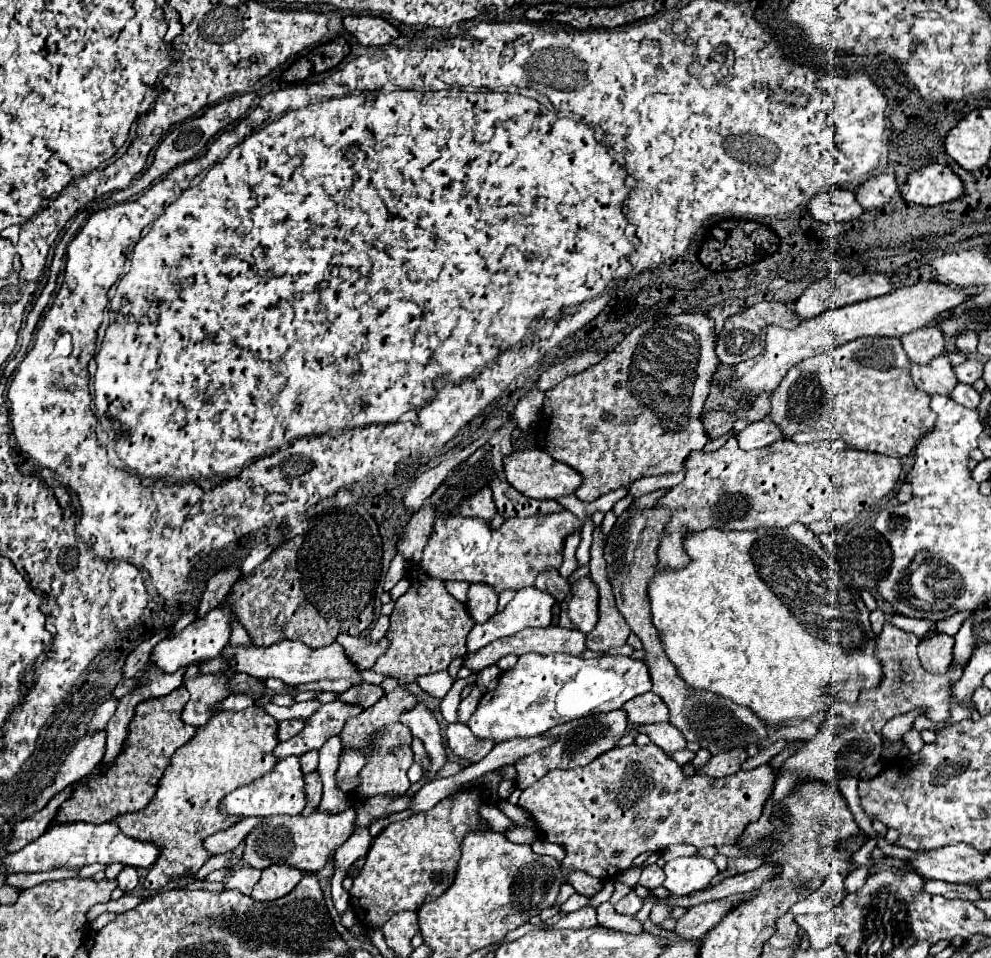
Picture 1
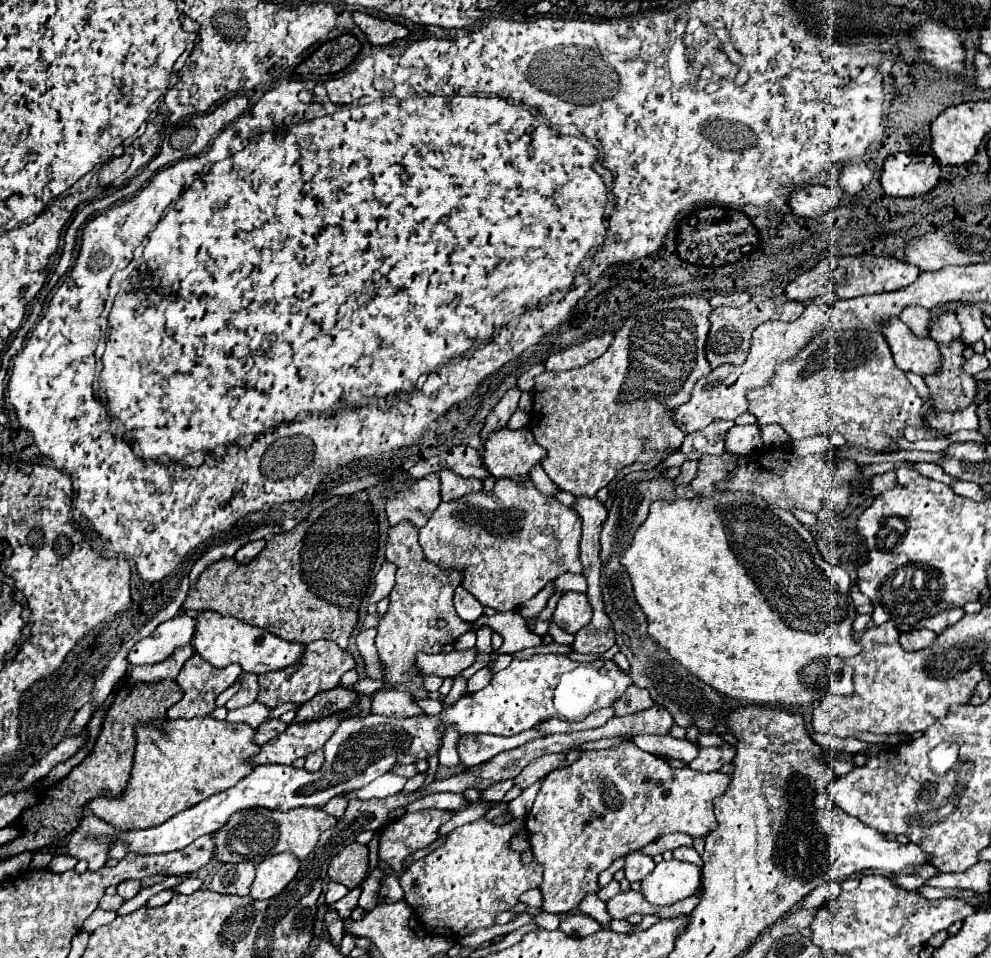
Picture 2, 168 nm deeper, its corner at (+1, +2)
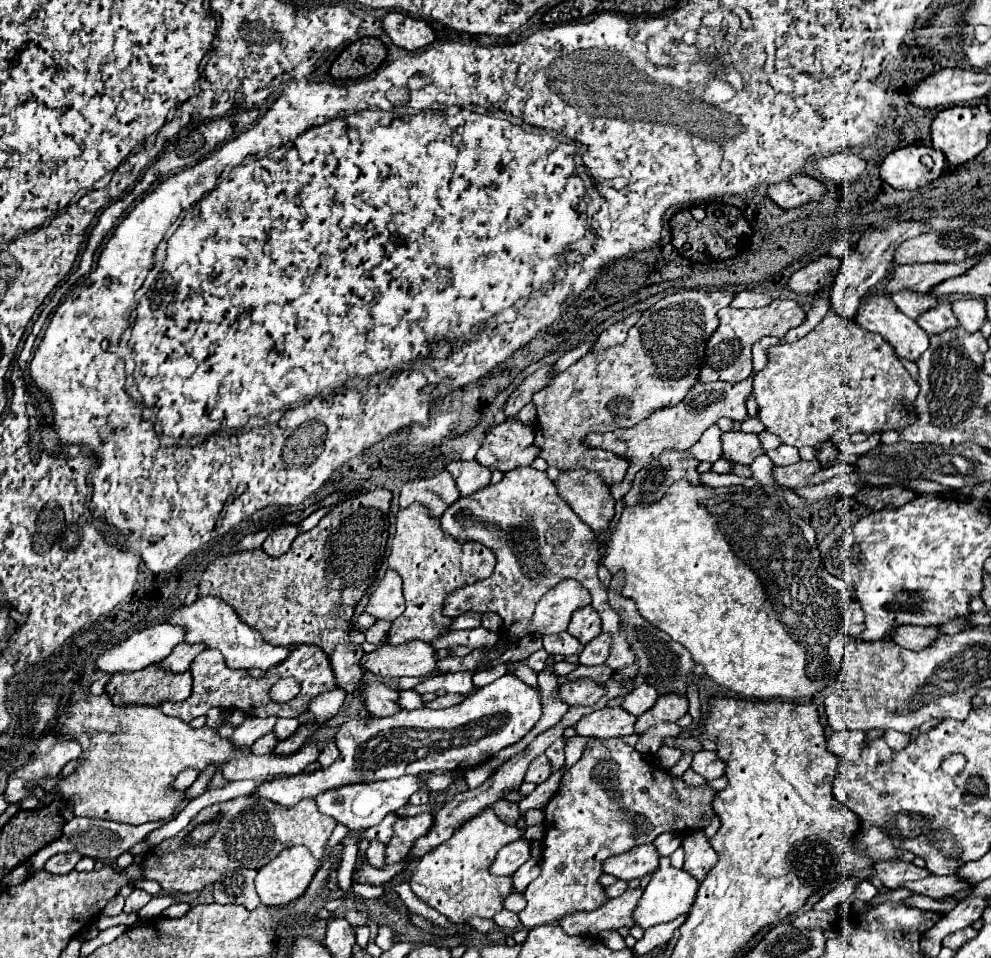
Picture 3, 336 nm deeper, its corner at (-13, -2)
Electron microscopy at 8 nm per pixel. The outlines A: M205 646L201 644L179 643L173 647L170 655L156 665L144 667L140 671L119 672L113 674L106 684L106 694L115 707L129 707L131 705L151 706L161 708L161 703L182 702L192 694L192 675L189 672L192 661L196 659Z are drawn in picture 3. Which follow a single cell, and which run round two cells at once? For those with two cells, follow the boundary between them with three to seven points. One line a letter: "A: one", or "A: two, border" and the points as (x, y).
A: two, border (156, 664), (167, 668), (171, 672), (188, 672)

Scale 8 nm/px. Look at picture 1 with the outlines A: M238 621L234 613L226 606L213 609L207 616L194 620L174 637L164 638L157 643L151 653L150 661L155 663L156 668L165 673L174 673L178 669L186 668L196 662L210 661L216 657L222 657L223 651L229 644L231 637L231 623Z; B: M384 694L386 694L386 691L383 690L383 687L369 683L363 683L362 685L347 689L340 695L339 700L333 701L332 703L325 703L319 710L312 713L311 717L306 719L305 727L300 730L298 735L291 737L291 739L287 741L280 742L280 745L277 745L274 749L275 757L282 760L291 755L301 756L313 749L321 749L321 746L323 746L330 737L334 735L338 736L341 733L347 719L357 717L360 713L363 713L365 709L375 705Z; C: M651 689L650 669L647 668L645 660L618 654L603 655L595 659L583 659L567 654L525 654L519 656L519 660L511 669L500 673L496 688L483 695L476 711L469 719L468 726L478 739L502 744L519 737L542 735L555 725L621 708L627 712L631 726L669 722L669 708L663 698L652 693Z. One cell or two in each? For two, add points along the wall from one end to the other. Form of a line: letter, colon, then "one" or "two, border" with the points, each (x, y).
A: one
B: two, border (339, 700), (358, 704), (363, 710)
C: two, border (650, 692), (647, 691), (633, 696), (621, 707)

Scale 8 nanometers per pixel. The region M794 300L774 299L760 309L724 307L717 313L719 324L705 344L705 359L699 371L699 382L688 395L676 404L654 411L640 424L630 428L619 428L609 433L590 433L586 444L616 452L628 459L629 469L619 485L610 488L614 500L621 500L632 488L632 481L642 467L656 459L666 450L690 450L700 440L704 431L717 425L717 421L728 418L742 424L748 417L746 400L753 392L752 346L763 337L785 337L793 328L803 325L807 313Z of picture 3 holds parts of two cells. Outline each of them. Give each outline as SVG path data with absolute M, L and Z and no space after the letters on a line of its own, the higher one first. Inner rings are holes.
M774 299L760 309L724 307L717 313L719 324L705 344L705 359L699 371L699 382L728 381L736 383L752 374L752 346L763 337L785 337L793 328L803 325L807 313L794 300Z
M751 374L736 383L724 380L711 383L698 382L676 406L654 411L634 427L619 428L603 434L590 433L586 440L587 446L616 452L616 455L628 459L629 469L624 481L610 488L613 499L623 499L632 488L632 481L636 473L648 465L653 458L656 459L657 456L660 456L661 452L690 450L690 447L700 440L704 431L717 425L717 421L722 418L728 418L740 422L740 424L749 418L748 411L746 411L746 400L752 395L754 376Z

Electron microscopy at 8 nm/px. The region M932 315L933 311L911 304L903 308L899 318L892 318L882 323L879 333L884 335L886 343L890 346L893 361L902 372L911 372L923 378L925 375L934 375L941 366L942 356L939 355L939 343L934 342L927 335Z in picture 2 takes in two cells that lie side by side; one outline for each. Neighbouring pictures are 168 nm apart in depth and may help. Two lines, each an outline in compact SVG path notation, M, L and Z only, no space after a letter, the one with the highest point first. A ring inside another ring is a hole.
M911 304L903 308L899 318L910 328L910 331L914 332L914 335L929 338L927 328L929 327L932 315L933 311L917 304Z
M900 318L882 323L879 333L884 335L893 361L902 372L911 372L923 378L925 375L934 375L941 366L939 343L914 335Z

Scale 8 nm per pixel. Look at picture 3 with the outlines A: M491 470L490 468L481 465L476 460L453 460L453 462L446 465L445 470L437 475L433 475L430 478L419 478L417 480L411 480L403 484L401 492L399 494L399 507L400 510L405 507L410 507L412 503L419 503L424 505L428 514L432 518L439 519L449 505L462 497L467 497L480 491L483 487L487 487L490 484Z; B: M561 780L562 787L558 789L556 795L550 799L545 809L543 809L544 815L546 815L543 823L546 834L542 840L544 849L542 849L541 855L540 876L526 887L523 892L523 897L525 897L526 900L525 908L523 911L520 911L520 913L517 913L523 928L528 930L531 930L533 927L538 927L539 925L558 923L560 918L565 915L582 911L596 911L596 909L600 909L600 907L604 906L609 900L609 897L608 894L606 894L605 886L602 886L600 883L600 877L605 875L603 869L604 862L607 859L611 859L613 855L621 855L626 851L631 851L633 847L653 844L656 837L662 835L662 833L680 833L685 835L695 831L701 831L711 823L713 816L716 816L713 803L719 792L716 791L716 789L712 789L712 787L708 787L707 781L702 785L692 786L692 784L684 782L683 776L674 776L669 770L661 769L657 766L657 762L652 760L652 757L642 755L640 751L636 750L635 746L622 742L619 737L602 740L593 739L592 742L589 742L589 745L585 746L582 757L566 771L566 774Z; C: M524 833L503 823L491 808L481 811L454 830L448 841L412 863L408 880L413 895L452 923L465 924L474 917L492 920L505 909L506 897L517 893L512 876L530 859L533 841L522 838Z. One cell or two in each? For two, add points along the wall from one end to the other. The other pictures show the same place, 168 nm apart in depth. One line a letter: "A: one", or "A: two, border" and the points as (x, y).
A: two, border (445, 470), (448, 471), (461, 495)
B: one
C: two, border (521, 838), (505, 844), (488, 866), (493, 874), (511, 877)

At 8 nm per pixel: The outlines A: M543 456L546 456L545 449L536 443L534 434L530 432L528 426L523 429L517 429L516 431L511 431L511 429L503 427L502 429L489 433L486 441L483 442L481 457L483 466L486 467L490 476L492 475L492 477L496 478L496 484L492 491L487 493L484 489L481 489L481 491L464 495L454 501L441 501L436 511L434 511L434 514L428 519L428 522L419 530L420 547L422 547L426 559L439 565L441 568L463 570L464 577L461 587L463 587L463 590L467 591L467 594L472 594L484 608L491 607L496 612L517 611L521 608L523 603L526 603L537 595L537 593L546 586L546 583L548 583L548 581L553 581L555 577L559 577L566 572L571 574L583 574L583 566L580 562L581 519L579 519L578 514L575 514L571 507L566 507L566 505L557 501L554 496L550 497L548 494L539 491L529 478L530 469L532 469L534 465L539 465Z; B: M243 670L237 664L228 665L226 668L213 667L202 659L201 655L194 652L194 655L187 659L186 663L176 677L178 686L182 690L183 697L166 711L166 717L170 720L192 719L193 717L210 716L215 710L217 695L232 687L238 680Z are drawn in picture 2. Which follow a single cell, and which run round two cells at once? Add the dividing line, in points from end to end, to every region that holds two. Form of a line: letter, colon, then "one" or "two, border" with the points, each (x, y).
A: two, border (496, 478), (501, 476), (518, 480), (522, 480), (525, 477), (528, 478)
B: one

